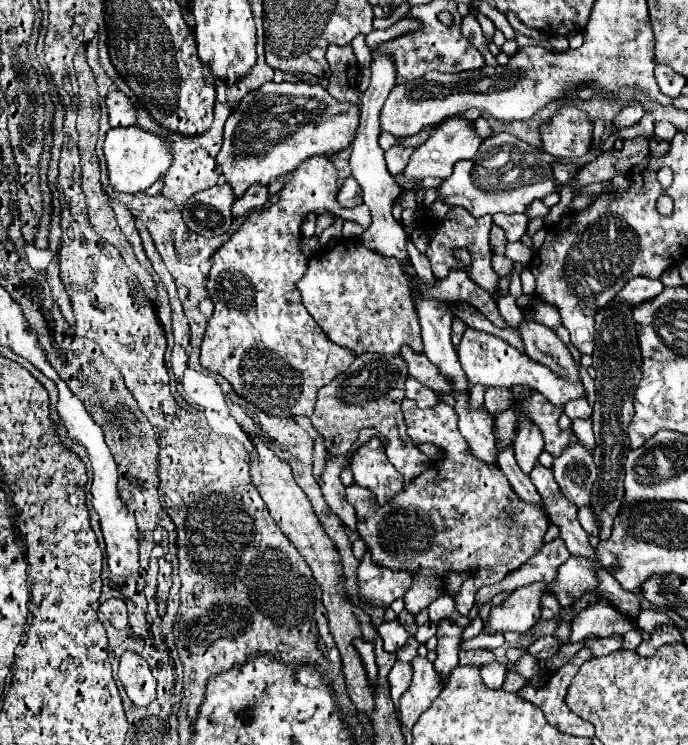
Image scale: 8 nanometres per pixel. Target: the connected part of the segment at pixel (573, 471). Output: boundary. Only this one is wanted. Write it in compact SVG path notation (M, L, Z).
M576 437L566 447L566 451L554 459L552 471L566 499L578 507L590 503L590 493L598 477L598 469L592 461L592 453L584 449Z

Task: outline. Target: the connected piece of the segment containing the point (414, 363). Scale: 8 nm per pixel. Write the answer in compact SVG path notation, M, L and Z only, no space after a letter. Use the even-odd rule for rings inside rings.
M402 347L400 355L408 363L408 375L412 375L420 383L428 385L436 393L450 395L450 385L446 385L446 377L442 377L442 373L438 373L438 367L432 365L424 353L414 353L410 347Z

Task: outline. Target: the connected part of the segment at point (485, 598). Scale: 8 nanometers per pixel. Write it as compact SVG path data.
M554 539L552 543L544 545L540 549L538 555L530 557L530 561L524 563L520 568L510 572L500 583L496 585L488 585L488 587L482 587L478 593L476 593L476 603L478 607L482 607L484 603L488 603L496 593L502 593L502 591L514 591L522 585L528 585L528 583L536 583L536 581L554 581L556 573L558 573L558 567L570 557L566 545L562 545L560 539Z

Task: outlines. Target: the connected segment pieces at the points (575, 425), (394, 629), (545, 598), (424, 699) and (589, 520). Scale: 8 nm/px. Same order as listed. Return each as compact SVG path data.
M576 419L576 421L572 421L572 429L574 429L576 437L582 439L582 443L588 449L594 449L594 433L592 433L592 421L590 419Z
M398 620L384 622L376 630L382 639L385 638L383 648L388 653L396 653L395 651L401 648L409 638L409 634Z
M544 593L540 599L540 615L544 621L552 619L552 617L560 617L562 613L562 605L558 603L558 599L552 593Z
M416 657L412 661L412 671L410 687L400 697L400 721L408 729L414 727L414 721L418 721L418 717L444 689L444 677L436 673L434 665L426 657Z
M582 506L578 509L580 524L588 535L598 536L598 522L589 506Z

